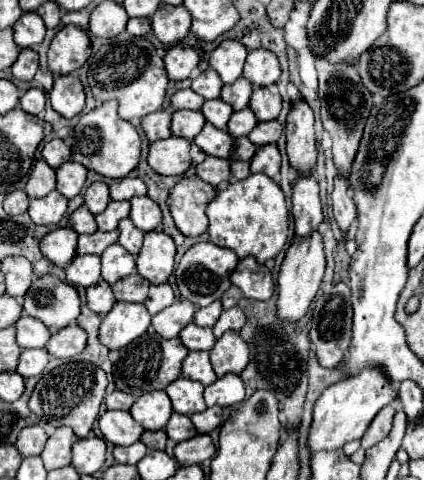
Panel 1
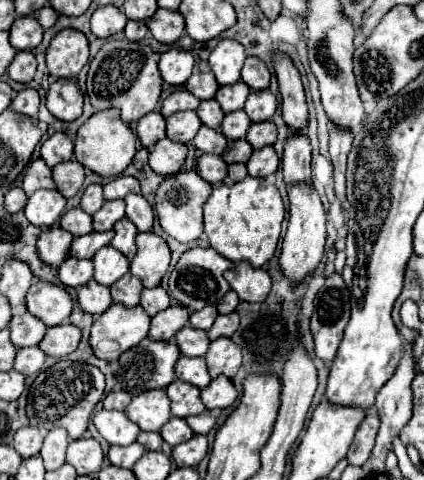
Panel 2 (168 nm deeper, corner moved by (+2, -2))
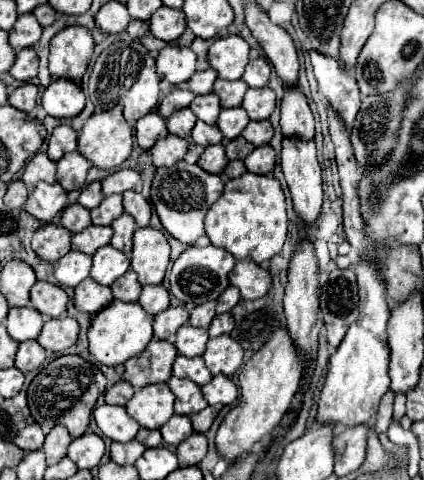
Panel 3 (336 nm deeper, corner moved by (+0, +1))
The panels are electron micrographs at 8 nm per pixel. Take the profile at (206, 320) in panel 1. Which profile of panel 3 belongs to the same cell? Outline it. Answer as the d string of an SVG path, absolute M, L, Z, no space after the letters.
M206 302L206 304L200 304L192 310L190 314L190 324L192 326L202 326L202 328L208 328L212 318L216 316L216 302Z

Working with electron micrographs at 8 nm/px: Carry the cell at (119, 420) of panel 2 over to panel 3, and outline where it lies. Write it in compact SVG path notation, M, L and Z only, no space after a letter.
M96 406L94 420L102 434L116 442L130 442L140 430L138 422L126 412L124 406Z

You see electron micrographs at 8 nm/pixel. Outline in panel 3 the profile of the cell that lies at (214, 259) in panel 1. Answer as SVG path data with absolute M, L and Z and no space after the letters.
M212 244L200 248L200 246L188 246L172 264L170 272L170 292L182 302L182 304L204 304L208 300L216 300L228 286L228 274L234 268L236 260L230 256L230 252L216 248Z

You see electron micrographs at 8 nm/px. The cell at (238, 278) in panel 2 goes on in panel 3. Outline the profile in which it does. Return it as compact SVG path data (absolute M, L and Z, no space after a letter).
M240 260L236 262L234 272L230 272L230 284L240 290L242 300L258 300L270 290L272 276L252 260Z

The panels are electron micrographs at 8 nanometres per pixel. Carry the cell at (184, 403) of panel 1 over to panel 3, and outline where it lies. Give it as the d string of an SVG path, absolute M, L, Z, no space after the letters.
M172 376L168 380L168 386L176 396L176 402L174 402L174 412L176 414L188 414L190 416L190 414L200 412L200 410L204 410L208 406L208 402L202 396L200 386L194 384L192 380Z

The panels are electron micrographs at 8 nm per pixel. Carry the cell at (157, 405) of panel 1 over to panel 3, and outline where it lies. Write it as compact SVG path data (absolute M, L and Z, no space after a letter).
M150 384L138 390L126 404L128 414L142 428L162 428L174 414L174 394L166 384Z

